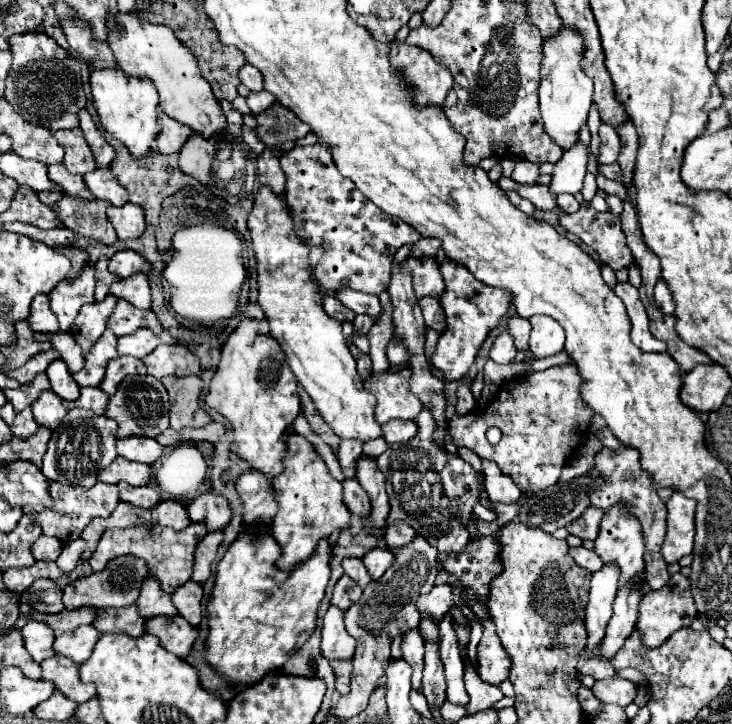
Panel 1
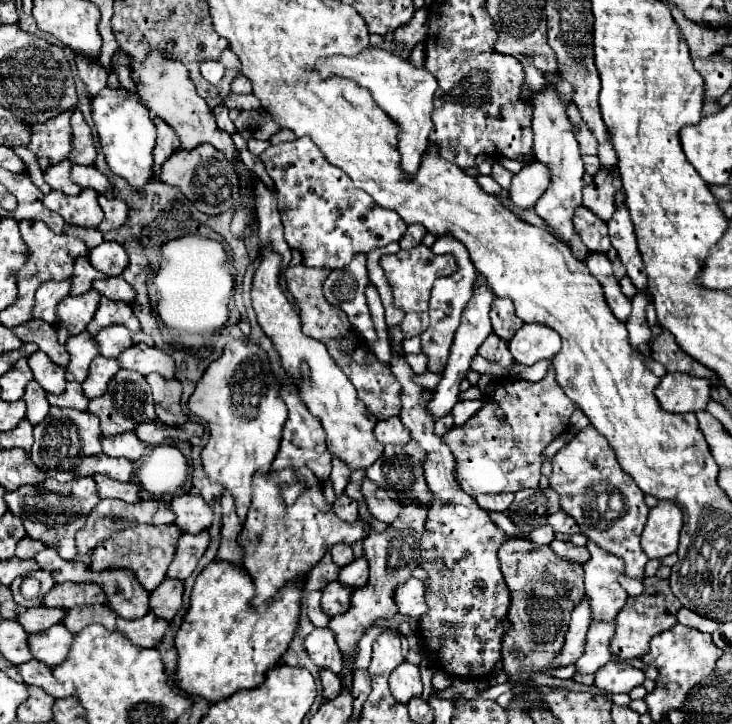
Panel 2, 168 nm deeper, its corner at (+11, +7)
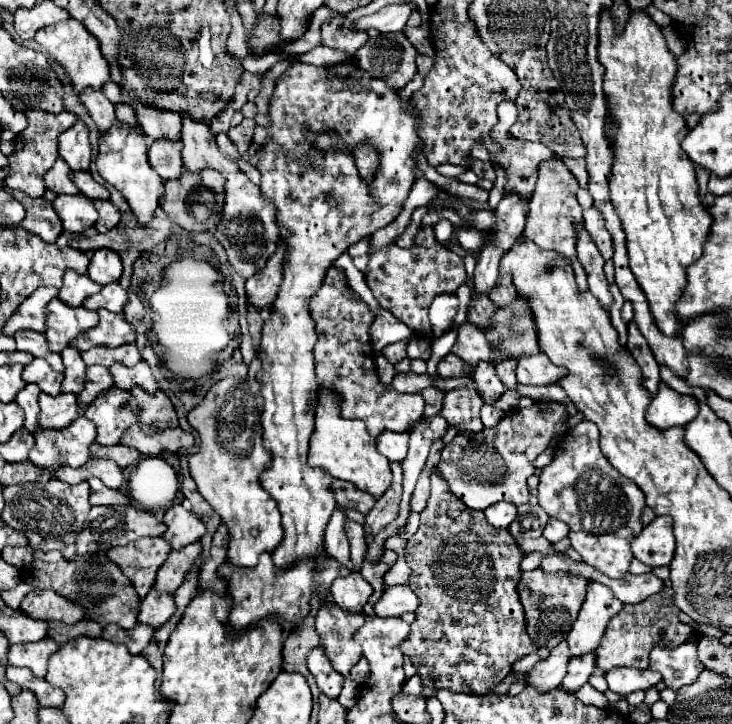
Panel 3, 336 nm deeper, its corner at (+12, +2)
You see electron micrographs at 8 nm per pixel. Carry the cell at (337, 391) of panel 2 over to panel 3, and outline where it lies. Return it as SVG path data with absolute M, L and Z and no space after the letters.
M320 388L318 390L318 406L316 406L316 428L310 438L310 466L324 468L338 480L352 482L360 490L366 490L380 498L392 480L390 462L376 450L374 438L368 434L364 422L360 420L348 420L340 416L342 410L342 396L338 392L332 392L332 388Z

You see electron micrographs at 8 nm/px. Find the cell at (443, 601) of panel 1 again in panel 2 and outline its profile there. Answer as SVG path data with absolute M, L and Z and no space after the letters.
M411 577L405 583L397 585L393 601L395 601L401 615L409 615L413 619L419 619L421 615L425 615L425 609L427 609L423 581Z

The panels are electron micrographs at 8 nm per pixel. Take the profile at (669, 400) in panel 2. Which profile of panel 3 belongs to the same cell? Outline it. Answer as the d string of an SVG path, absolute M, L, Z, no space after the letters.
M660 384L656 398L646 410L646 420L656 428L666 430L672 426L688 424L692 418L696 418L698 410L700 406L694 396L678 394L670 386Z

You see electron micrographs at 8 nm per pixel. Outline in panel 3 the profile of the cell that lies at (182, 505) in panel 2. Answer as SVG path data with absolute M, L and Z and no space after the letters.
M182 504L170 506L164 514L164 522L168 526L168 530L164 532L164 538L172 544L174 550L196 542L206 534L204 522Z

